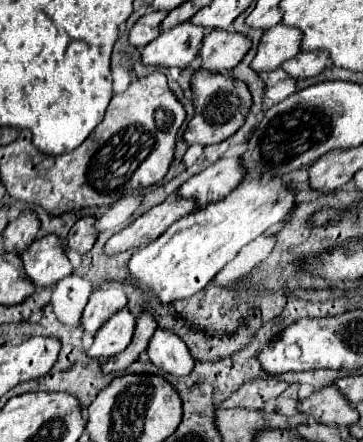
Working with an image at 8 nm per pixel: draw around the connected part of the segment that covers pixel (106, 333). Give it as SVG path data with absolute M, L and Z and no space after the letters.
M128 310L116 312L94 336L94 344L88 350L92 358L112 358L120 354L132 340L136 318Z

